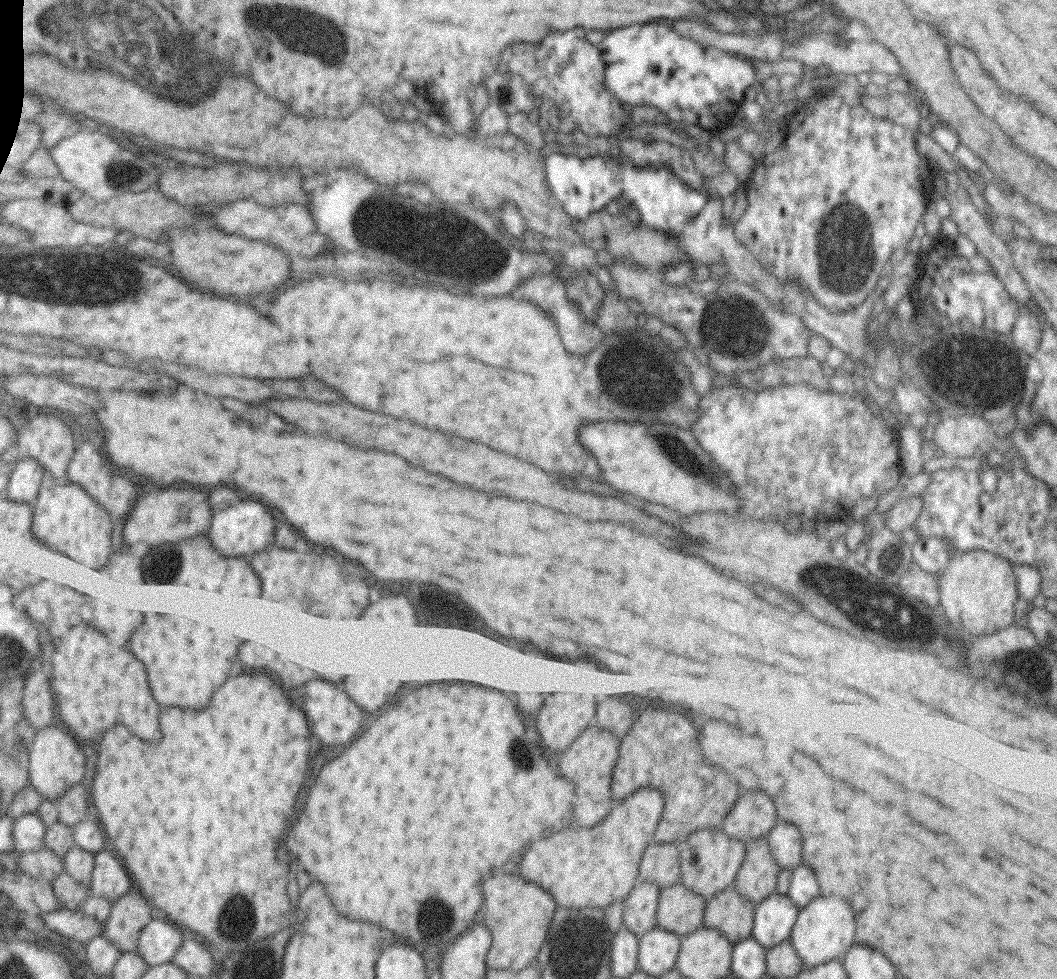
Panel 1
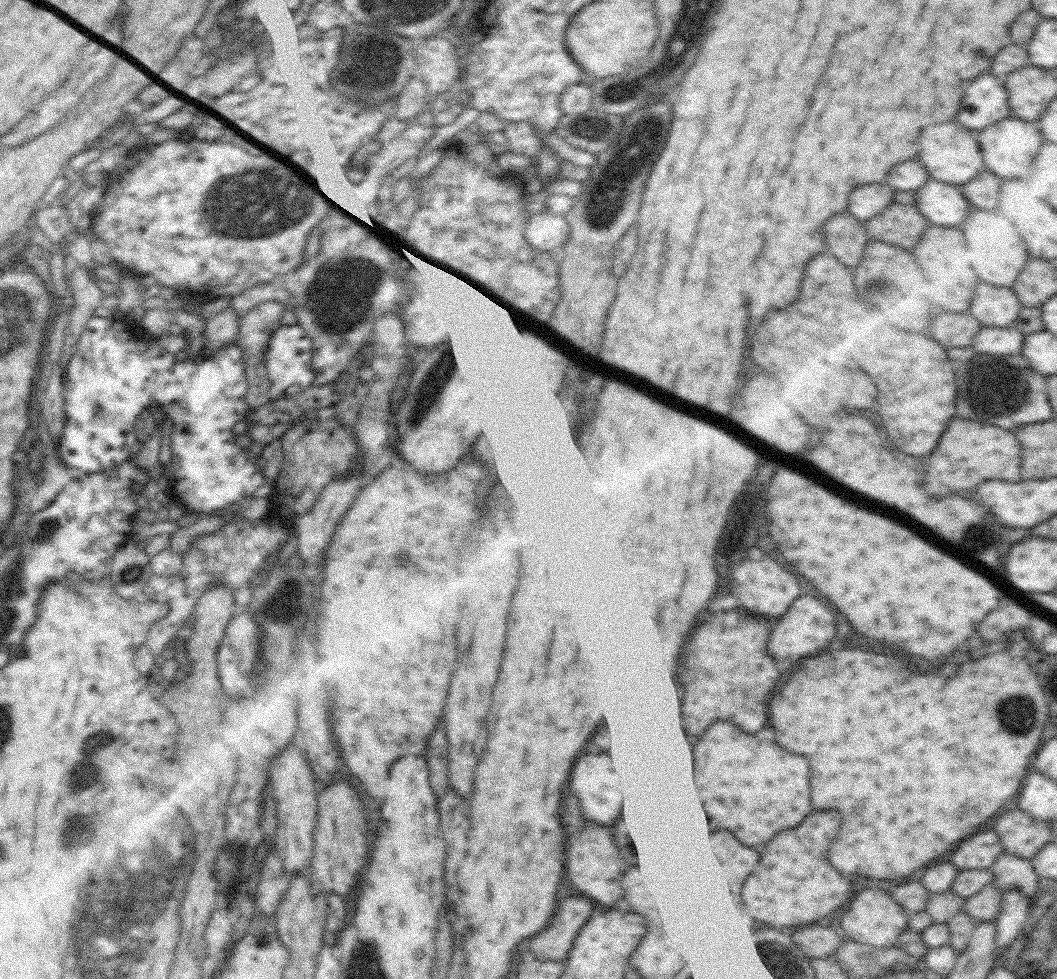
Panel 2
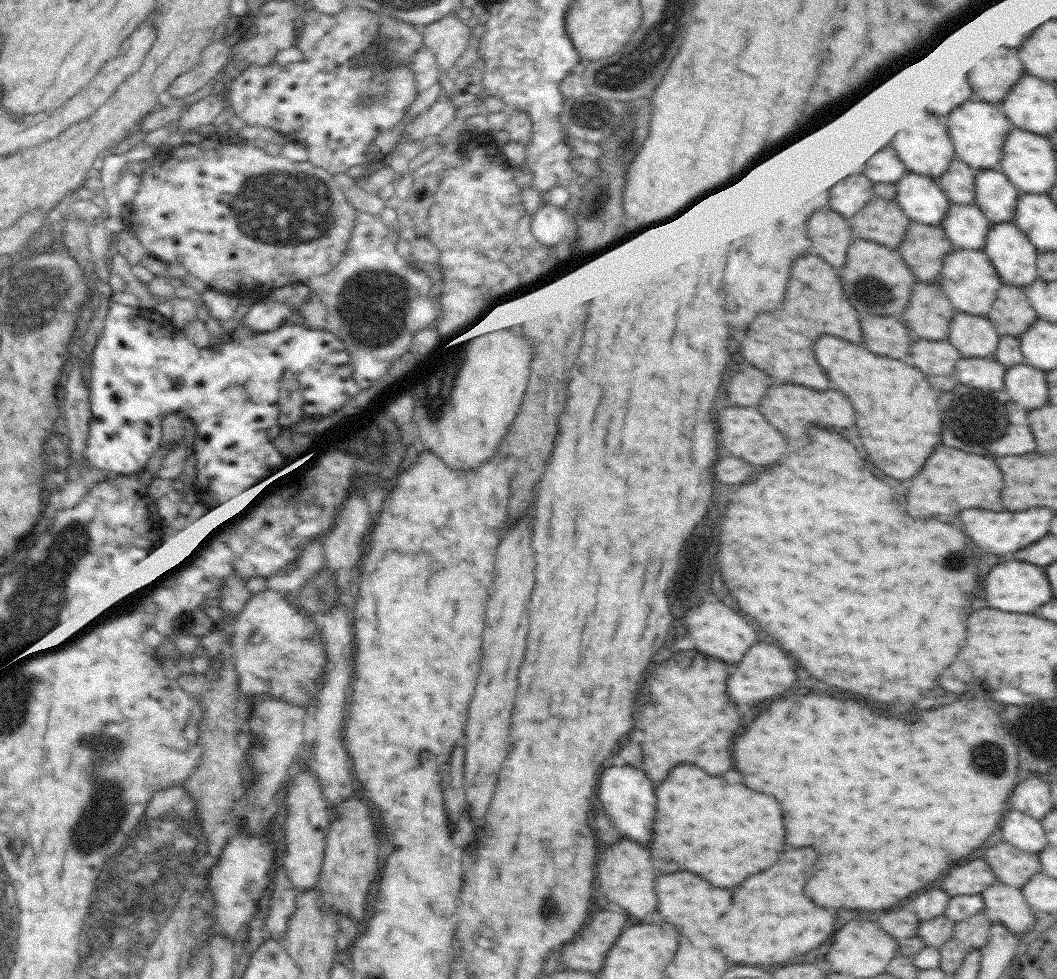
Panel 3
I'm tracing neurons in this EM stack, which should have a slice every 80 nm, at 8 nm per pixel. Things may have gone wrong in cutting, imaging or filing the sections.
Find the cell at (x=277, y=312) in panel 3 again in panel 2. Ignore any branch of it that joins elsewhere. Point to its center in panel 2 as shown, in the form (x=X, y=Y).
(x=222, y=329)

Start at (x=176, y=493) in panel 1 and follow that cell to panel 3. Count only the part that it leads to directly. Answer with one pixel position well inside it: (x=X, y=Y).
(x=623, y=883)

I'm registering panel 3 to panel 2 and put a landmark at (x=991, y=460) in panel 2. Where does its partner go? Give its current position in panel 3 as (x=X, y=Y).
(x=970, y=487)

